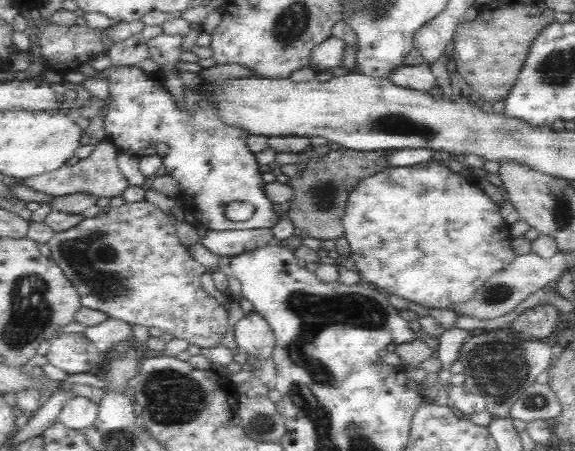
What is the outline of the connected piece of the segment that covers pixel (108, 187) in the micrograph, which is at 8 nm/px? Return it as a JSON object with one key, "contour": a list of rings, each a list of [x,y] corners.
{"contour":[[[108,140],[96,145],[95,150],[87,158],[79,159],[73,166],[63,165],[60,169],[23,179],[24,185],[45,192],[54,197],[67,196],[73,193],[89,193],[97,198],[115,198],[122,196],[129,188],[129,182],[117,167],[116,155],[119,149]]]}

